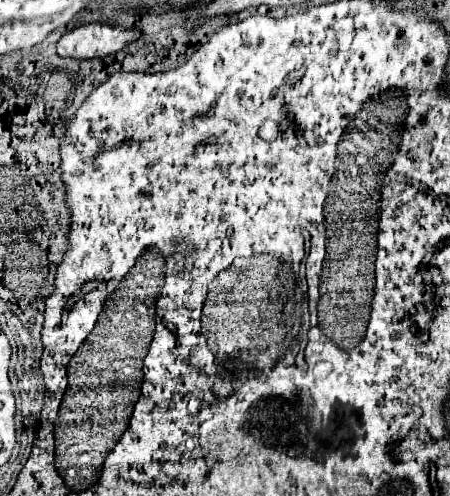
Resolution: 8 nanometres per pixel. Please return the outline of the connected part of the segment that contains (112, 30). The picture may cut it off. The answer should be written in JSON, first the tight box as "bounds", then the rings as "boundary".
{"bounds":[58,23,140,59],"boundary":[[[90,23],[62,35],[62,39],[58,41],[58,55],[72,59],[106,57],[120,51],[138,37],[140,33],[136,29],[120,29],[116,25]]]}

